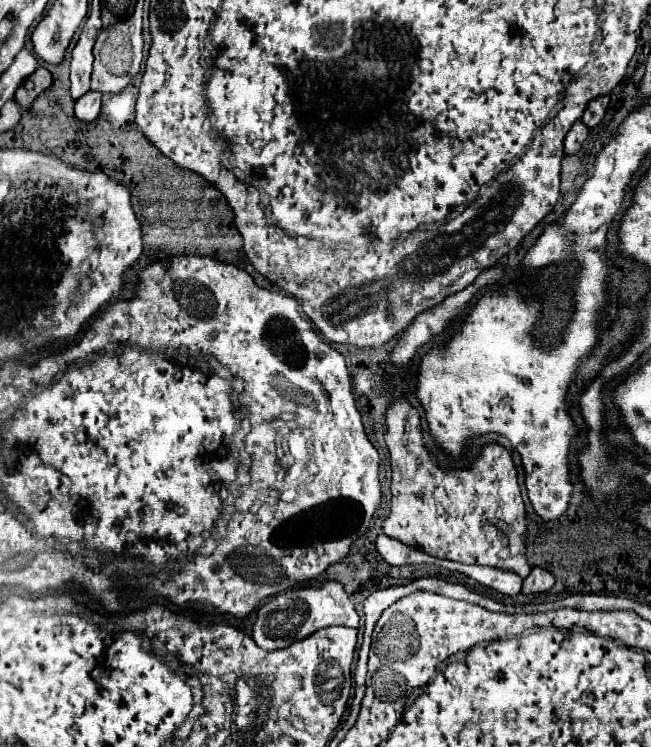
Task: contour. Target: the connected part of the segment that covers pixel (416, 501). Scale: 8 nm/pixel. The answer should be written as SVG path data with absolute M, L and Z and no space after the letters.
M405 398L395 400L387 410L385 442L391 452L393 498L391 514L383 522L383 534L435 558L501 568L521 578L531 572L523 556L527 532L525 506L517 484L517 470L505 448L497 444L485 446L471 470L441 468L425 450L419 414Z

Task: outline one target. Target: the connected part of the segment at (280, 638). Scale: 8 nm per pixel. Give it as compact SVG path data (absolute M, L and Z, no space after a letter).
M327 582L321 588L297 588L271 598L257 612L257 622L253 626L253 640L263 650L281 650L293 644L293 640L303 640L309 634L327 626L349 626L359 628L359 614L353 608L347 592L339 582Z

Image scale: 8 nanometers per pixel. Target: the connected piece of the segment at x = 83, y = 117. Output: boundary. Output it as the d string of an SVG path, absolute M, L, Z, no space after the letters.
M87 92L75 102L75 116L81 122L95 122L101 112L101 94L99 92Z

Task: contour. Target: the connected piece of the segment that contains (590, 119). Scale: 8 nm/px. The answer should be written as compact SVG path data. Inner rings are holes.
M601 96L601 98L595 98L589 102L589 108L585 110L581 122L587 126L587 128L595 128L599 126L599 122L603 120L605 116L605 110L609 106L609 96Z

